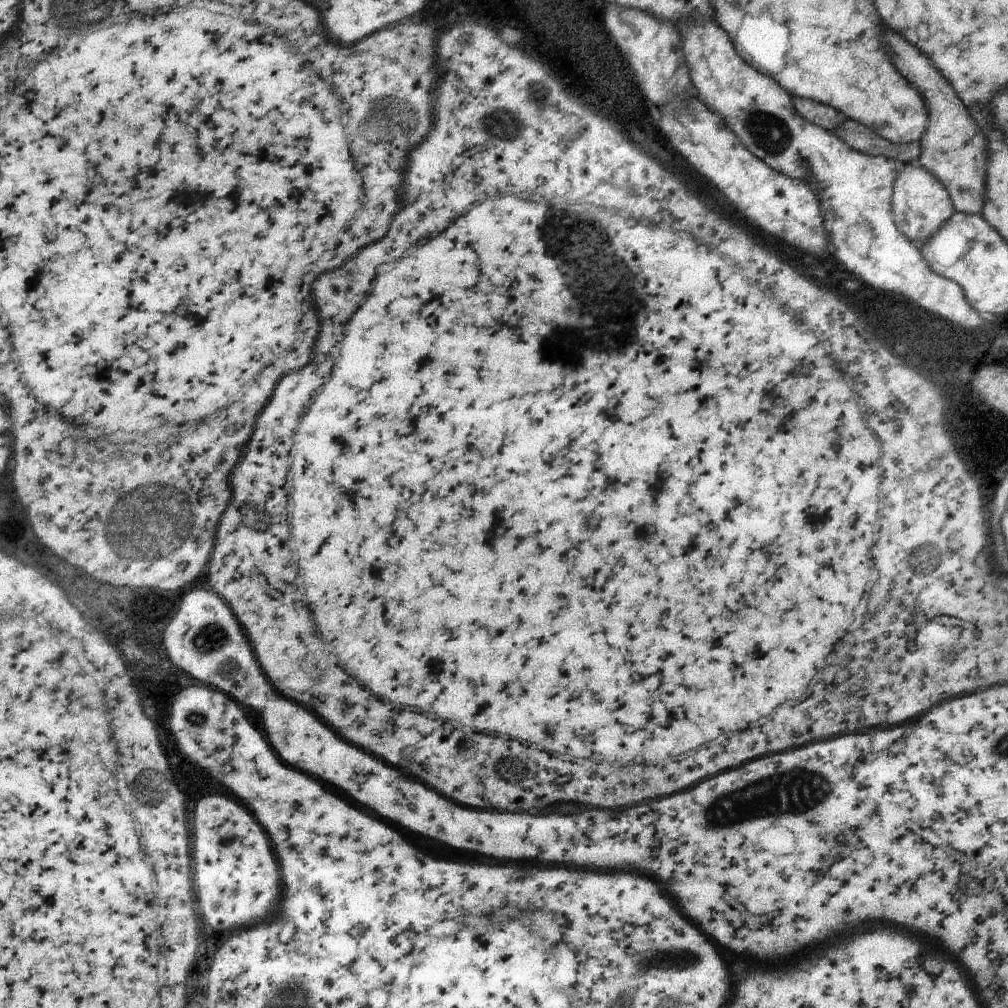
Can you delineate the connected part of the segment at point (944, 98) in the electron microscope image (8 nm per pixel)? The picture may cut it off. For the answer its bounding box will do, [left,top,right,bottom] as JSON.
[885,26,987,215]

